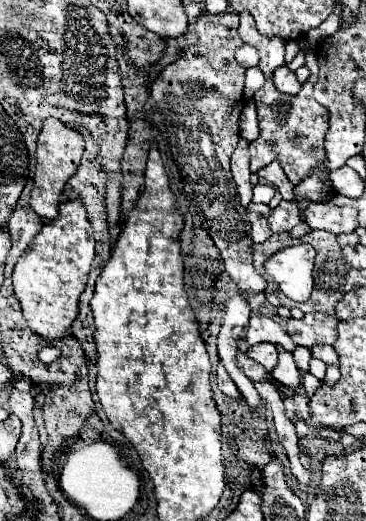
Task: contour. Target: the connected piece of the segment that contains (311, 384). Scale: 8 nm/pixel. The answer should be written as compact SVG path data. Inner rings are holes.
M310 372L304 373L302 380L304 380L304 383L302 381L302 384L308 397L311 397L313 393L322 385L322 381L319 381Z

